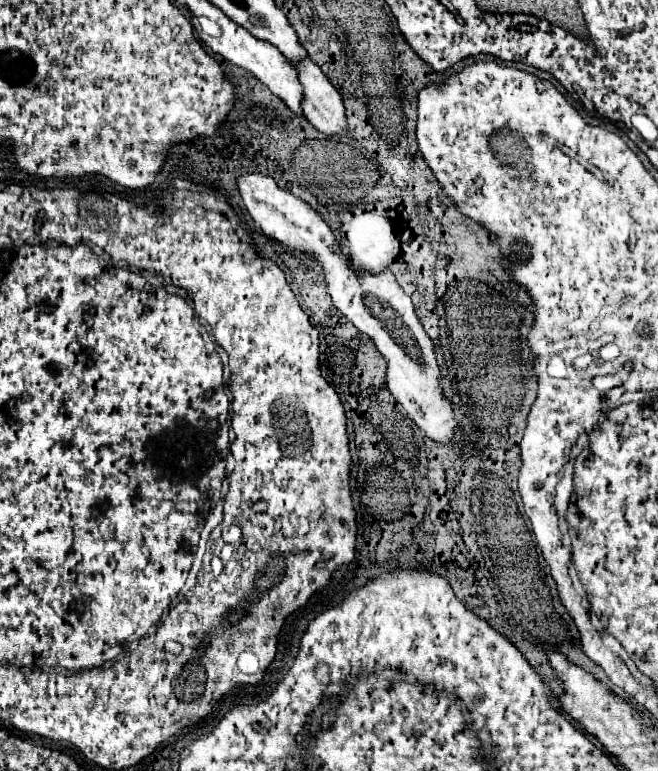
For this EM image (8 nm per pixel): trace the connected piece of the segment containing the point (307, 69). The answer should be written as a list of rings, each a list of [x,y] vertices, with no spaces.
[[[308,57],[300,65],[292,65],[304,89],[304,115],[324,135],[342,135],[346,129],[346,115],[340,93],[328,77]]]

